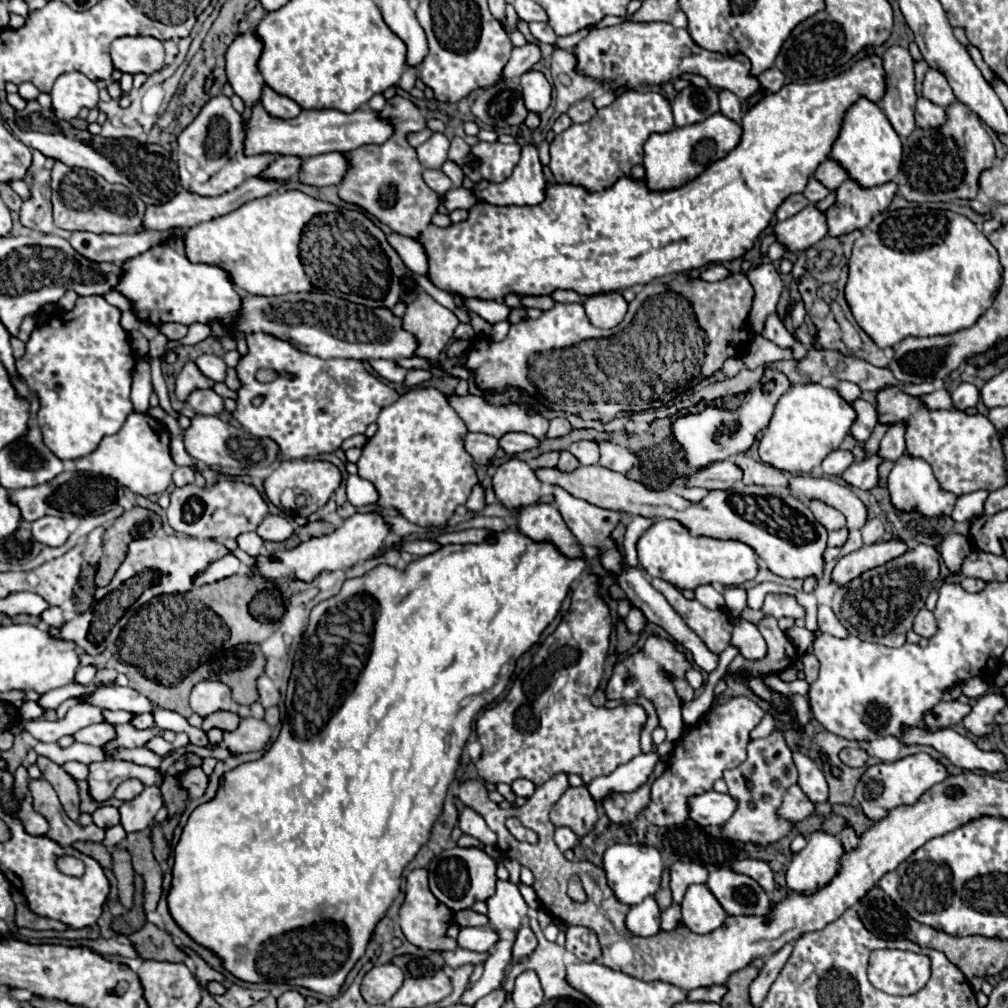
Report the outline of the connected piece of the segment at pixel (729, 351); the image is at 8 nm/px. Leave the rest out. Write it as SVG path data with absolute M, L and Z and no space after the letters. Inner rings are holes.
M732 273L730 277L726 277L722 281L716 281L716 283L702 281L700 277L688 281L686 275L682 275L680 281L678 283L672 281L674 291L682 293L692 303L696 319L706 333L708 349L706 349L706 359L704 359L704 365L702 365L700 373L702 373L702 377L710 377L710 375L714 375L716 371L722 369L722 363L726 359L742 357L742 353L746 353L748 343L752 339L750 329L746 325L746 319L748 319L748 313L752 309L754 289L752 289L752 285L750 285L750 281L744 273ZM742 327L744 327L744 351L742 351Z

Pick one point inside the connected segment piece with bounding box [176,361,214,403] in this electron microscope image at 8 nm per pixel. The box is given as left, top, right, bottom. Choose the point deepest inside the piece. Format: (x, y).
(189, 379)

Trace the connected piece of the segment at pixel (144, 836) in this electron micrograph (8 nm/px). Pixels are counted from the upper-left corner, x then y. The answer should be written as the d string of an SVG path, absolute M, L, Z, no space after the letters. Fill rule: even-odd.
M150 829L126 835L126 849L132 855L132 867L144 879L144 909L154 911L162 893L162 869L152 855Z

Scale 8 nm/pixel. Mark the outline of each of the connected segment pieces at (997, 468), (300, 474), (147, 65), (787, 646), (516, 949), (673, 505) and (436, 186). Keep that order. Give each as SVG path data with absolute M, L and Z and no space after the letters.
M898 385L880 389L876 393L876 413L878 423L890 427L902 423L906 427L904 439L908 453L932 465L942 489L952 491L954 495L966 495L980 489L994 491L1006 485L1004 451L988 417L944 409L920 409L912 413L912 395L904 393Z
M300 459L300 461L282 461L278 469L274 469L264 479L264 493L270 503L280 507L280 495L286 487L300 487L302 491L308 491L312 501L322 507L330 499L330 495L340 485L342 477L336 465L326 461L312 461L312 459Z
M118 37L110 45L110 55L116 69L132 75L152 75L166 65L164 45L154 37Z
M764 617L758 623L758 629L768 643L768 655L758 659L758 661L750 661L750 659L744 659L742 655L738 655L732 661L730 671L746 669L746 671L756 673L756 675L776 675L782 669L796 663L796 657L798 657L796 647L790 643L790 639L784 635L784 631L780 631L774 617Z
M522 923L516 931L516 941L512 945L512 955L516 959L522 959L522 957L528 957L534 949L536 949L536 937L532 933L532 929L528 927L528 923Z
M592 465L592 467L578 467L572 473L562 473L558 469L534 469L538 479L542 483L550 483L550 485L558 485L562 489L566 489L570 495L580 497L596 507L602 509L612 509L618 513L628 513L630 517L648 517L648 519L656 519L656 517L666 517L666 519L674 519L678 523L682 523L682 527L686 527L692 535L706 535L706 537L714 537L714 539L736 539L742 543L748 543L756 555L760 559L764 559L766 567L780 575L780 577L788 577L788 579L806 579L810 575L820 577L822 575L822 553L826 549L826 535L828 531L814 519L812 511L800 501L794 499L788 491L780 489L778 497L774 493L770 493L766 487L758 487L758 485L744 485L744 483L734 483L732 489L718 489L718 491L708 491L708 495L698 501L698 503L690 503L684 497L680 497L678 493L674 493L672 489L650 489L644 483L632 481L620 473L614 473L602 465Z
M424 169L424 181L426 185L436 191L440 197L446 195L446 191L452 187L452 181L440 171L440 169Z

